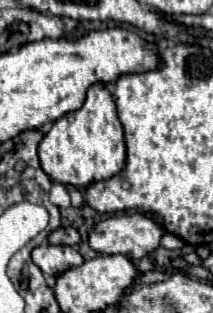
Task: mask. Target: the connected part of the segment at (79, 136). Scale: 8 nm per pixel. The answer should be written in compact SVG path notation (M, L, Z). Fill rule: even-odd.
M95 83L87 91L81 109L59 117L39 143L39 161L43 171L63 185L71 183L85 189L93 181L105 181L125 165L123 127L117 119L117 109L111 91L105 83Z

